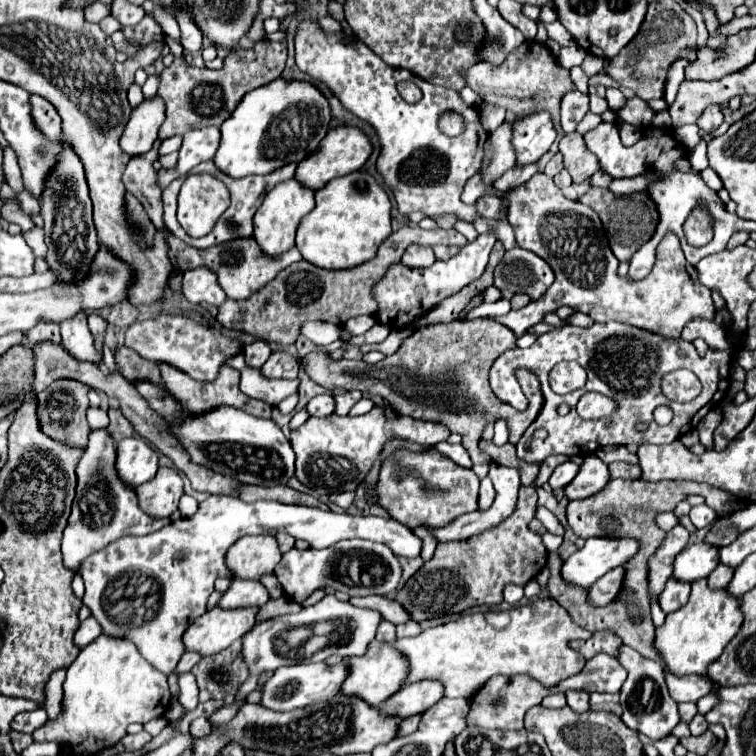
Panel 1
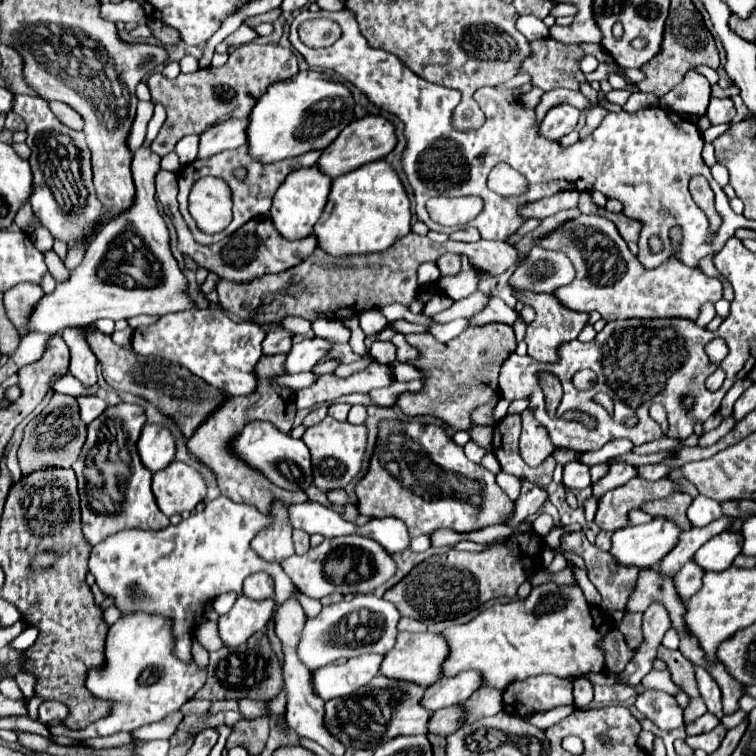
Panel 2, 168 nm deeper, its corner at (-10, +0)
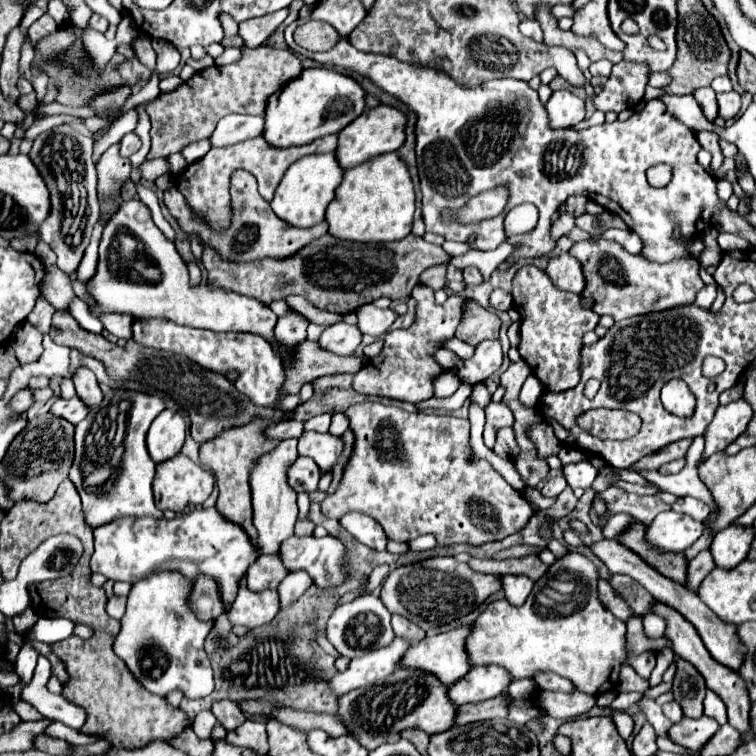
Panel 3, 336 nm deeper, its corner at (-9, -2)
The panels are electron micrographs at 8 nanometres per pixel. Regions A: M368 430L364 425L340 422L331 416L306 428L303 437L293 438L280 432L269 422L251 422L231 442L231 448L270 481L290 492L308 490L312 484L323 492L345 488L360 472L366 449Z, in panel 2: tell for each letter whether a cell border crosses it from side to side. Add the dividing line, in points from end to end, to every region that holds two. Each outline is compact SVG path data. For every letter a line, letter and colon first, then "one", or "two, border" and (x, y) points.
A: two, border (300, 438), (309, 451), (314, 483)

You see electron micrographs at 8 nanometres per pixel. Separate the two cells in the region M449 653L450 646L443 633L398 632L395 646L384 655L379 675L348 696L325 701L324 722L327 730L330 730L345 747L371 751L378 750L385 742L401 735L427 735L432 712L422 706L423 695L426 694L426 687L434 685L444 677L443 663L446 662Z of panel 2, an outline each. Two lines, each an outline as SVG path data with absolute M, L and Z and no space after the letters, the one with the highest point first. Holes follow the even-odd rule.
M398 632L395 646L384 655L380 673L387 678L416 682L421 686L429 687L444 677L443 663L446 662L449 653L450 646L443 633Z
M380 673L352 694L325 701L324 722L327 730L345 747L378 750L385 742L401 735L427 735L432 712L422 706L424 694L425 686L387 678Z

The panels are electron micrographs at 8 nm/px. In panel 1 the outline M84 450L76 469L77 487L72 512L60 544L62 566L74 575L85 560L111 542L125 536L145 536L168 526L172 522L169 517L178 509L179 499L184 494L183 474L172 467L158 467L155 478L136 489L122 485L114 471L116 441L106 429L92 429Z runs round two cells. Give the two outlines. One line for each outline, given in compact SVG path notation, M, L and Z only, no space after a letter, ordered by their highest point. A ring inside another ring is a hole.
M92 429L84 450L76 469L77 487L72 512L60 544L62 566L74 575L79 572L85 560L111 542L125 536L145 536L161 530L172 522L169 517L155 519L141 511L135 489L129 489L118 481L114 471L116 441L106 429Z
M158 467L155 478L137 486L139 509L153 518L170 517L184 494L184 479L178 469Z

